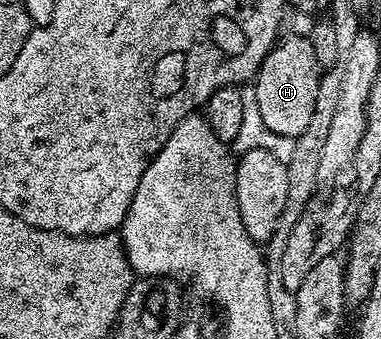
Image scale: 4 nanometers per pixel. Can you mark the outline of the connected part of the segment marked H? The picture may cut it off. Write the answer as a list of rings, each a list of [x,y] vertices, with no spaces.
[[[307,35],[286,36],[268,51],[268,57],[254,77],[254,87],[262,122],[266,122],[266,126],[270,126],[274,134],[295,138],[300,137],[313,117],[322,69]]]

